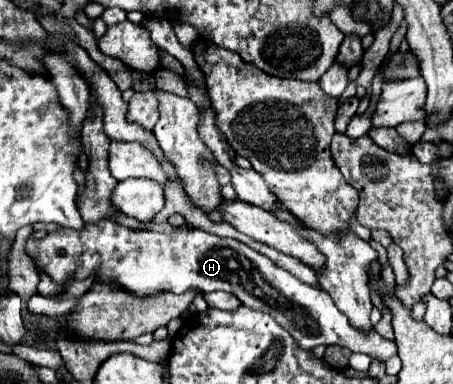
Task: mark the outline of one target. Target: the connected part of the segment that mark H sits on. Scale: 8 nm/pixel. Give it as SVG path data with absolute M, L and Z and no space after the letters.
M102 219L98 223L86 223L82 231L60 227L40 241L30 237L24 249L26 255L30 255L40 267L40 271L52 277L56 283L64 283L66 279L86 279L90 273L94 273L102 283L112 281L138 297L184 291L228 291L236 295L242 305L272 315L296 339L300 349L340 345L380 361L396 355L396 345L380 337L376 331L366 333L354 329L326 291L302 283L292 273L278 267L268 257L246 247L244 243L236 239L222 239L202 229L174 231L172 235L166 235L154 231L132 231Z

